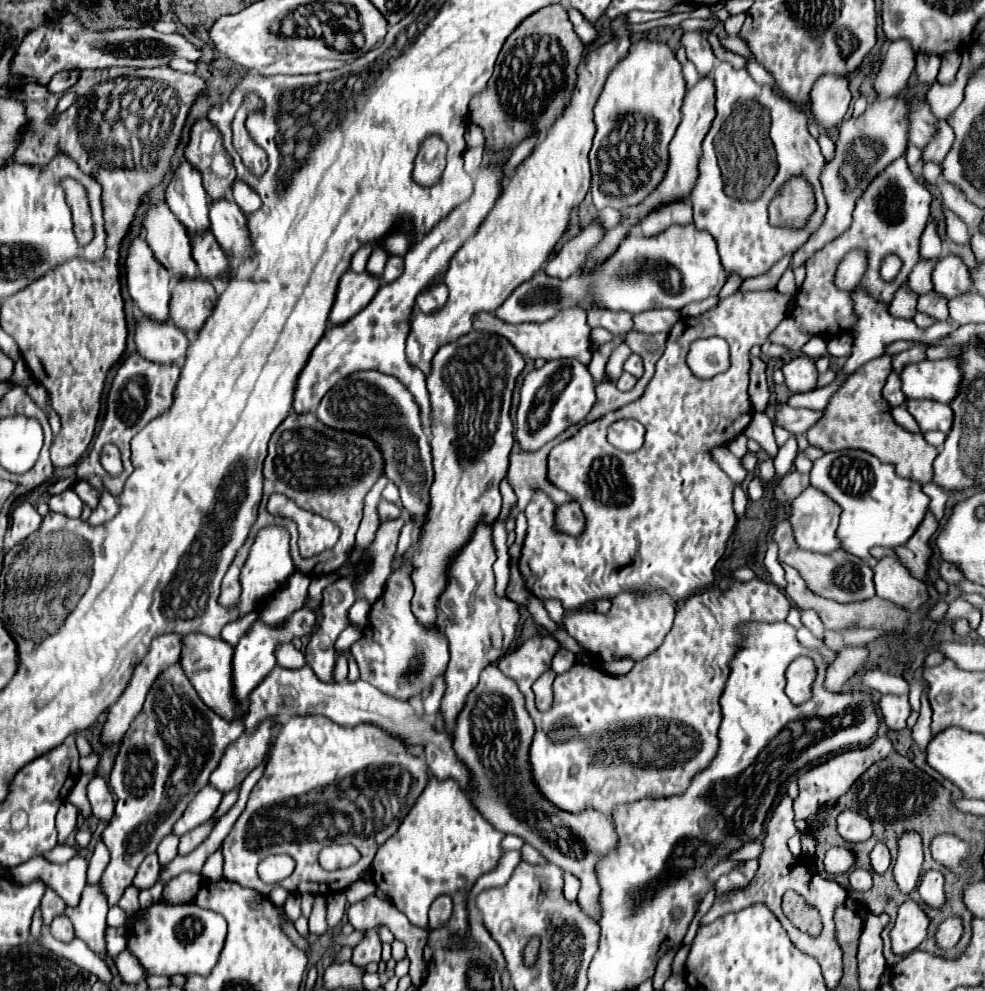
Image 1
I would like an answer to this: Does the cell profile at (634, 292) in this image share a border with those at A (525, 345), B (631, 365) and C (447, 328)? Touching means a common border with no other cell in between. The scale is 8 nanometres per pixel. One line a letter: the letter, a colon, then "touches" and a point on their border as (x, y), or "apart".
A: touches (535, 321)
B: apart
C: touches (515, 289)

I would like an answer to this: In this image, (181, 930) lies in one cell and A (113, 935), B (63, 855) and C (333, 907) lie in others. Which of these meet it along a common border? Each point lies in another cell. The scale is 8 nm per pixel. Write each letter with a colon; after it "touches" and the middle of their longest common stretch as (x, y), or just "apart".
A: touches (126, 937)
B: apart
C: apart

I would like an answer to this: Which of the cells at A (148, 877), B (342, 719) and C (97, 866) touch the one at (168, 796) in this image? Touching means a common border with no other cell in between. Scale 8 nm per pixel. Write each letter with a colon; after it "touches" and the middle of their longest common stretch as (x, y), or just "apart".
A: touches (140, 864)
B: touches (243, 724)
C: touches (108, 857)

